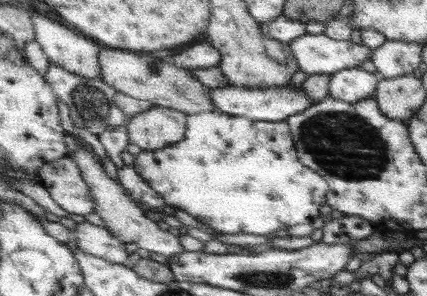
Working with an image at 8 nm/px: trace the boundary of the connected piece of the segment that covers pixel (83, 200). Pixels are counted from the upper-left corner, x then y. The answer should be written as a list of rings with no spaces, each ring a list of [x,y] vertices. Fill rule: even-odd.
[[[71,156],[61,158],[53,164],[47,164],[39,172],[39,182],[67,214],[85,216],[89,212],[95,212],[95,202],[93,192],[87,188],[79,168],[79,162],[75,162]]]

